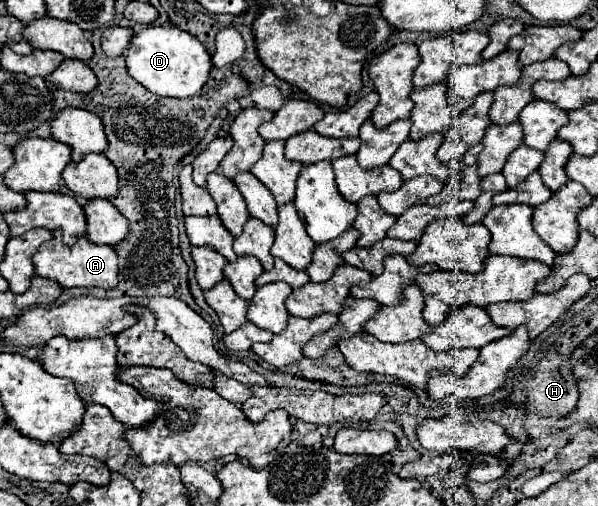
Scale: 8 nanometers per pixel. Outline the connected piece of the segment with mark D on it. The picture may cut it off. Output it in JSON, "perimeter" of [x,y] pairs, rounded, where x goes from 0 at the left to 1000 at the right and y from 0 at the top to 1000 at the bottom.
{"perimeter":[[[294,51],[237,55],[221,71],[207,115],[214,146],[261,190],[291,190],[291,194],[324,190],[344,166],[348,142],[355,134],[351,107],[338,91],[338,83]]]}

